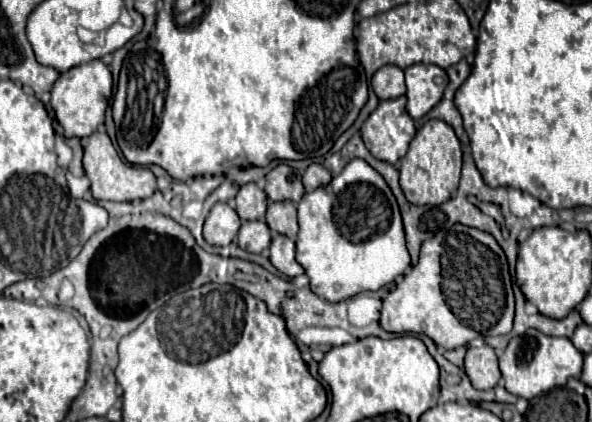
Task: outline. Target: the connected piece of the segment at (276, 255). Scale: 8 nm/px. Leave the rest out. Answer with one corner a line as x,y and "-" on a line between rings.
273,234
269,260
281,274
285,274
289,278
303,274
303,266
297,264
297,260
295,260
295,242
289,240
287,236

